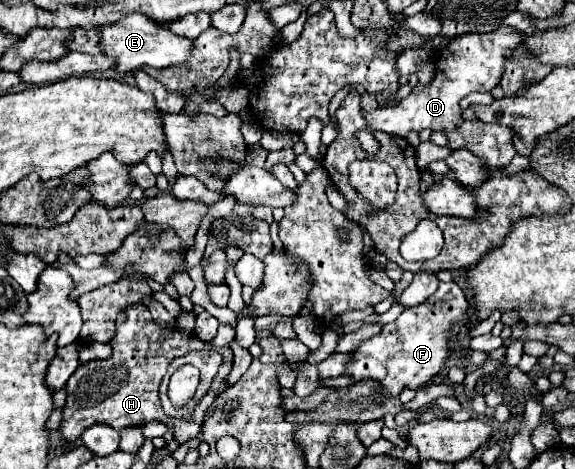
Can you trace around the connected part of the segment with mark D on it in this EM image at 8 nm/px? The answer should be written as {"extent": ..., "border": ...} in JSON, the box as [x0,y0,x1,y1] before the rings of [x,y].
{"extent":[357,26,525,155],"border":[[[501,26],[489,34],[465,34],[455,38],[443,52],[439,52],[435,62],[435,78],[429,86],[415,86],[413,92],[401,100],[395,108],[379,108],[379,112],[363,112],[367,130],[357,132],[357,139],[367,154],[374,155],[379,149],[379,144],[373,132],[387,132],[393,136],[407,136],[411,130],[421,132],[425,128],[451,132],[457,124],[463,122],[459,102],[471,92],[491,92],[493,86],[499,84],[501,66],[511,58],[511,50],[525,38],[515,28]]]}

